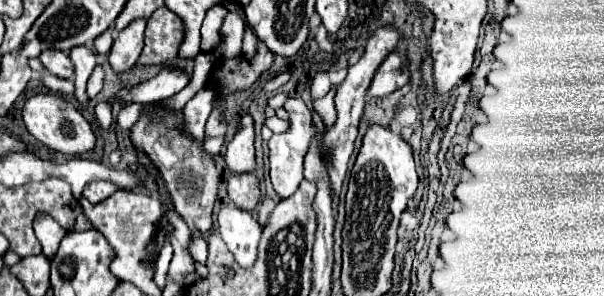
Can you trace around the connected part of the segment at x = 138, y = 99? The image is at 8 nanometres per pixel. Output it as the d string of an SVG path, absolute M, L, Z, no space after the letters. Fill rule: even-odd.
M164 69L158 77L140 83L130 89L122 89L118 93L118 101L122 103L150 103L150 101L160 101L166 97L172 97L174 93L182 91L188 85L188 77L180 71L170 71Z

